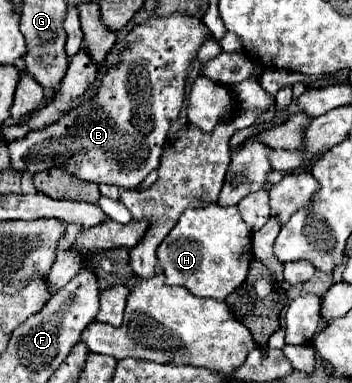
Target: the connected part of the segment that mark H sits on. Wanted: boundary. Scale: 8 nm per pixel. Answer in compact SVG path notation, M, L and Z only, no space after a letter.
M211 203L201 209L187 209L159 245L157 259L159 265L163 265L167 285L181 285L195 297L225 299L247 277L253 259L251 229L241 219L237 205L221 207Z

